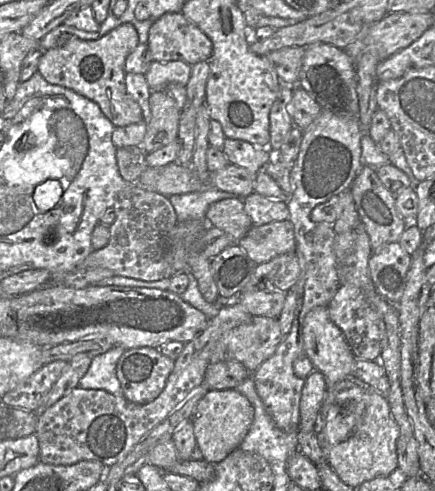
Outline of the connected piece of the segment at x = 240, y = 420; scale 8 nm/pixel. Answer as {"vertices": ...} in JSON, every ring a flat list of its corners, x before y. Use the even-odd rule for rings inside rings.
{"vertices":[[235,389,209,390,195,407,190,421,202,460,216,464,237,449,247,435,254,419,254,409,248,399]]}

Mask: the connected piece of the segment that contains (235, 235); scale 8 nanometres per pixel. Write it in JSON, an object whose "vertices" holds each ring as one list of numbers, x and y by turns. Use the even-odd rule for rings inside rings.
{"vertices":[[238,197,223,199,209,206,207,222,229,234,238,243,250,230,252,222,244,210,243,200]]}

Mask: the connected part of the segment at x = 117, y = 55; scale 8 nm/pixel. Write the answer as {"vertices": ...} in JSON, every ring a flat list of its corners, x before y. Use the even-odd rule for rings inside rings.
{"vertices":[[122,23,97,40,83,40,69,33,64,33,59,40,58,47,42,51,38,64,38,72,50,84,71,89,95,102,115,127,138,123,143,120,143,113,138,103,128,93,125,83,125,61,138,44,137,31,130,23]]}

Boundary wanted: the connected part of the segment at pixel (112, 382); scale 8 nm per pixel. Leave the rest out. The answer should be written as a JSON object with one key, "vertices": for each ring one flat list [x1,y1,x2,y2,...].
{"vertices":[[112,347,109,351,92,358,90,367,79,381,78,387,104,390,115,396,123,396,116,366,124,351,122,347]]}

